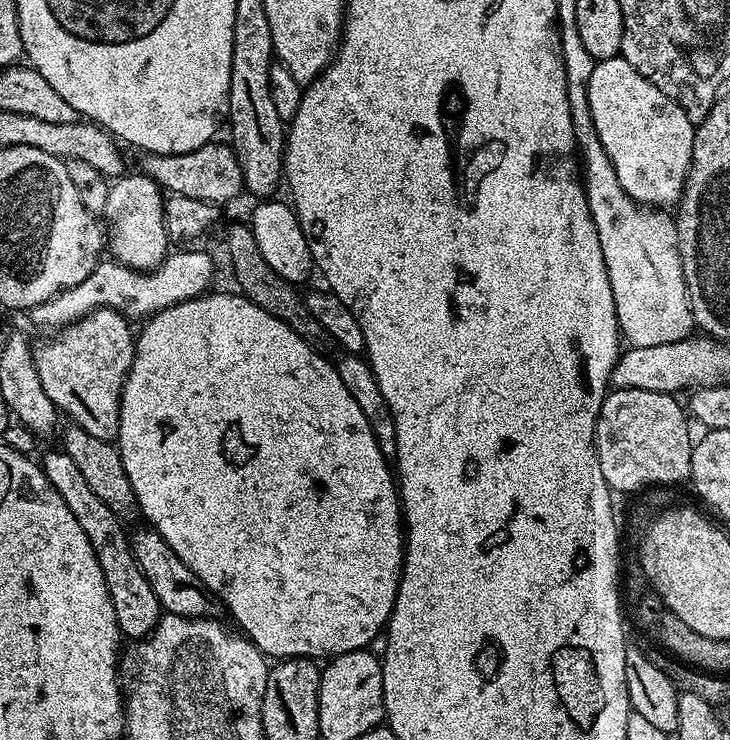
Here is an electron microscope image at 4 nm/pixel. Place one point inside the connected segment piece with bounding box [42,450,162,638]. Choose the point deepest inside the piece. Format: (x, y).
(137, 610)

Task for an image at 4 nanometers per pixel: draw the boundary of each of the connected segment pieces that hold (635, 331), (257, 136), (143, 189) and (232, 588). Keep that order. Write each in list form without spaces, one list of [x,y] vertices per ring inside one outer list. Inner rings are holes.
[[[580,80],[580,88],[572,84],[568,101],[572,129],[582,153],[582,168],[586,173],[588,205],[598,230],[600,250],[612,286],[619,331],[623,339],[634,348],[681,340],[689,335],[694,321],[692,305],[688,303],[688,283],[684,281],[684,269],[680,267],[680,250],[676,247],[676,225],[664,216],[646,214],[647,211],[622,190],[616,171],[594,130],[588,85],[584,80]]]
[[[262,82],[262,92],[260,92],[260,84],[254,84],[248,106],[232,102],[231,98],[231,94],[228,93],[226,118],[228,127],[230,126],[232,130],[230,140],[239,158],[245,189],[260,196],[258,198],[271,197],[283,177],[283,150],[286,143],[286,128],[284,121],[278,118],[278,112],[274,107],[271,82]]]
[[[143,174],[135,175],[121,175],[109,187],[106,206],[102,213],[103,219],[108,219],[106,244],[109,249],[112,247],[113,253],[111,252],[111,255],[119,263],[126,264],[128,267],[137,270],[151,270],[165,256],[169,255],[170,242],[167,233],[164,231],[164,210],[158,185],[148,176]]]
[[[218,292],[214,296],[212,295],[205,294],[193,300],[175,304],[169,308],[163,308],[161,312],[157,312],[143,321],[144,329],[138,332],[138,335],[135,337],[136,353],[128,371],[127,382],[124,384],[123,396],[120,399],[120,434],[118,437],[118,449],[122,466],[125,467],[126,478],[129,479],[130,486],[132,487],[135,503],[138,507],[140,506],[141,514],[148,519],[145,521],[165,539],[170,549],[173,550],[180,561],[196,575],[197,581],[211,595],[213,592],[228,607],[229,614],[236,619],[237,626],[235,625],[235,627],[243,635],[247,636],[255,644],[256,649],[264,653],[265,657],[317,658],[316,656],[325,656],[324,658],[331,658],[367,649],[371,645],[373,638],[385,631],[388,620],[392,617],[394,602],[396,601],[398,586],[400,585],[400,573],[404,567],[404,541],[406,539],[406,532],[402,527],[402,505],[393,469],[390,467],[389,461],[384,456],[382,450],[379,449],[379,444],[376,441],[374,430],[371,429],[370,422],[367,421],[361,407],[355,402],[353,395],[350,394],[345,383],[338,376],[336,365],[331,359],[328,361],[326,357],[319,356],[311,348],[313,345],[307,339],[297,334],[286,322],[280,321],[273,314],[268,314],[266,310],[262,310],[260,306],[256,306],[245,295],[237,294],[237,296],[231,296],[228,292]]]

